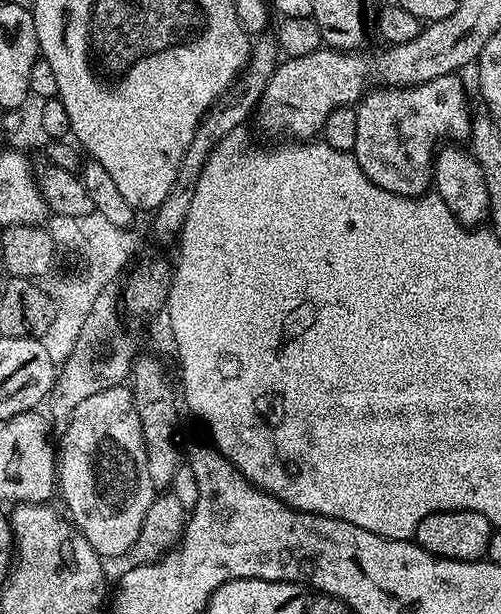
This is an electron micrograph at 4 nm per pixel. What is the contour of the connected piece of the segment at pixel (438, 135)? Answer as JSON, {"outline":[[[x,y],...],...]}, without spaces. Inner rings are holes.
{"outline":[[[455,73],[438,76],[432,82],[422,83],[418,86],[389,86],[387,88],[372,88],[360,99],[355,107],[358,116],[358,140],[354,140],[354,148],[351,153],[356,155],[356,162],[362,168],[362,172],[371,182],[378,184],[378,188],[386,188],[386,192],[406,196],[407,198],[419,198],[420,195],[429,193],[432,186],[432,163],[436,156],[436,151],[441,144],[460,144],[471,135],[472,114],[468,110],[468,94],[464,91],[464,82]]]}

